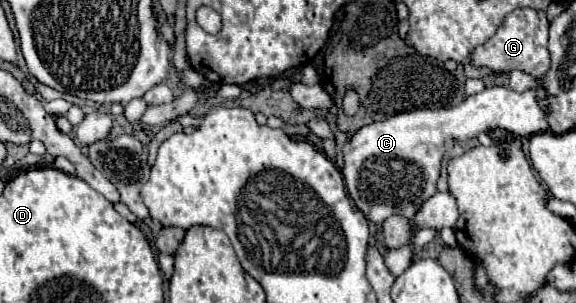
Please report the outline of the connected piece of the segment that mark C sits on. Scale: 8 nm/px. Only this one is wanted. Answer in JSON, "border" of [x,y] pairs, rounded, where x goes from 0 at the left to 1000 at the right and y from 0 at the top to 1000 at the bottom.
{"border":[[[858,281],[858,287],[844,287],[830,314],[816,314],[813,327],[806,327],[799,347],[792,347],[785,360],[701,366],[684,386],[674,386],[670,399],[635,413],[635,419],[622,426],[597,485],[594,578],[597,578],[601,617],[604,617],[604,644],[615,657],[618,683],[649,736],[663,736],[670,716],[677,716],[684,703],[701,710],[708,729],[715,729],[715,710],[729,690],[733,663],[740,663],[743,650],[750,650],[757,637],[757,591],[760,591],[760,564],[764,564],[767,505],[774,492],[781,492],[788,479],[788,465],[809,465],[809,459],[826,452],[837,432],[851,432],[861,419],[878,426],[878,432],[892,439],[896,452],[924,452],[927,439],[948,432],[955,419],[951,413],[955,360],[941,360],[941,347],[934,340],[938,327],[948,327],[948,320],[951,320],[951,300],[941,281],[934,281],[934,294],[913,294],[906,307],[899,307],[885,287]]]}

